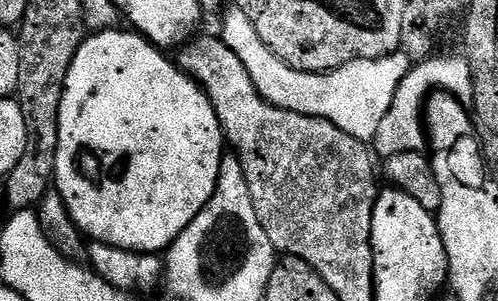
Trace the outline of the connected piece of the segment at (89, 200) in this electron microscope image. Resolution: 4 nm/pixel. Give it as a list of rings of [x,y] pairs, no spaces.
[[[121,27],[105,29],[86,36],[79,47],[75,59],[71,63],[71,71],[67,75],[67,83],[63,91],[63,103],[59,107],[59,147],[55,159],[55,189],[61,192],[65,200],[65,209],[69,217],[86,233],[89,241],[102,241],[111,247],[123,247],[136,253],[160,254],[168,250],[174,239],[207,207],[217,190],[217,180],[221,174],[221,158],[227,149],[225,134],[221,131],[222,118],[215,111],[211,99],[205,90],[186,75],[180,65],[169,61],[164,52],[151,44],[146,37],[136,31],[124,33]]]

